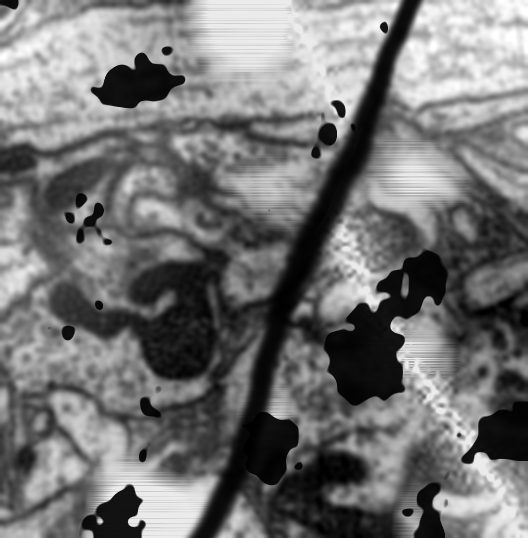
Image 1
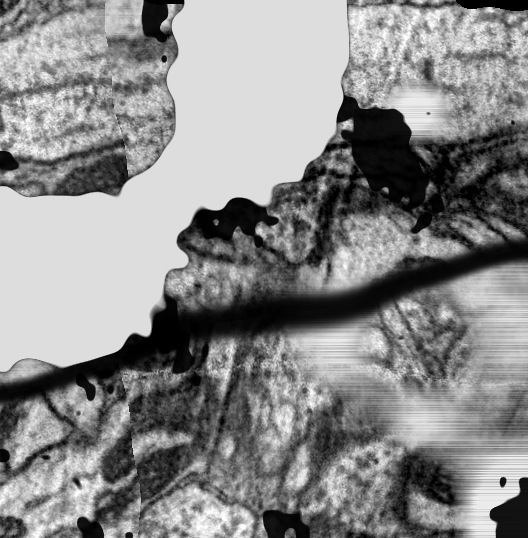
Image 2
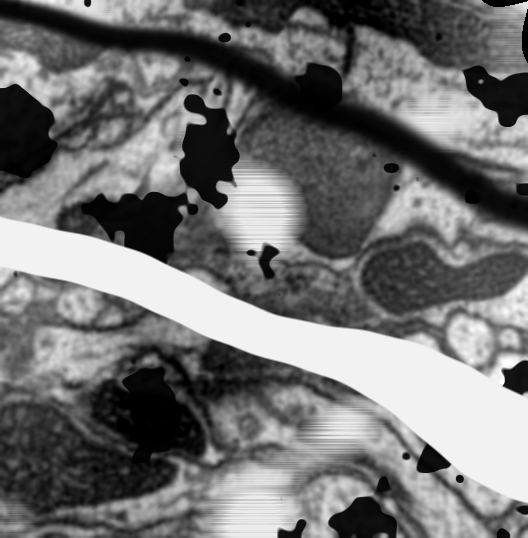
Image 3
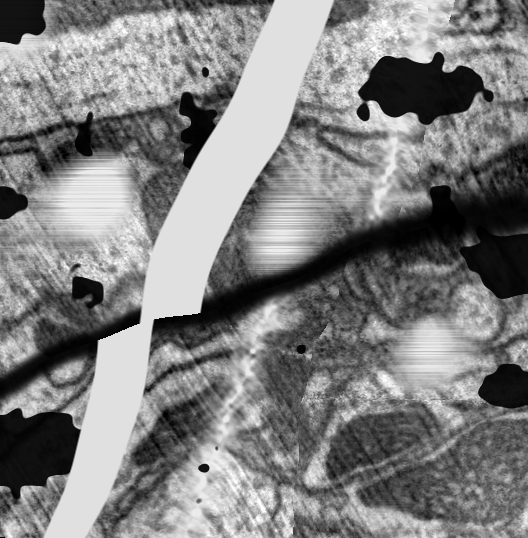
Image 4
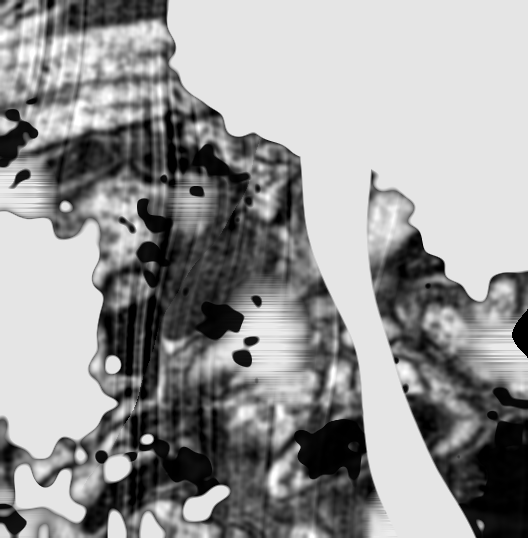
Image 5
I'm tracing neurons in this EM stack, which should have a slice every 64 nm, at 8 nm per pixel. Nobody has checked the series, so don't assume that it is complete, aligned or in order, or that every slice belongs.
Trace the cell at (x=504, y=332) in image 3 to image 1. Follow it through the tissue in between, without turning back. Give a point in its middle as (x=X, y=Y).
(x=42, y=422)

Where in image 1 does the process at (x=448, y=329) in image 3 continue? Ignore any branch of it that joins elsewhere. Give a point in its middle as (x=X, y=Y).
(x=100, y=437)

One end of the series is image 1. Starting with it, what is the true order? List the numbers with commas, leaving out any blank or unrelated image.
1, 2, 5, 4, 3

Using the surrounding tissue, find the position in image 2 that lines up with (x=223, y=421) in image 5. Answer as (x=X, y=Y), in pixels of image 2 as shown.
(x=255, y=385)

